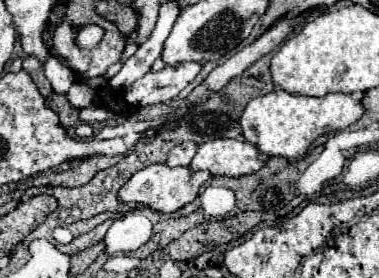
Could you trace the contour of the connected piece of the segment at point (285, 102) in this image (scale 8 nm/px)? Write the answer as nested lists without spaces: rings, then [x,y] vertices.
[[[274,90],[270,94],[258,96],[248,102],[240,118],[244,138],[254,144],[266,156],[302,158],[308,146],[322,134],[344,130],[362,116],[362,102],[350,98],[348,94],[328,94],[322,98],[294,96],[284,90]]]

